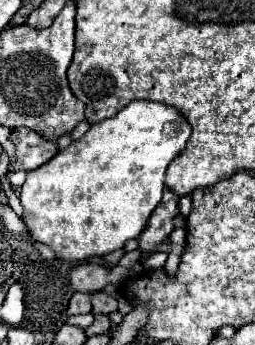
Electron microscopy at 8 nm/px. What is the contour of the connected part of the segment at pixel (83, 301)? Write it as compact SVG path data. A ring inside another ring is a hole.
M75 292L71 302L69 302L69 308L67 308L69 314L85 314L85 312L91 312L91 296L89 294L83 294L83 292Z

